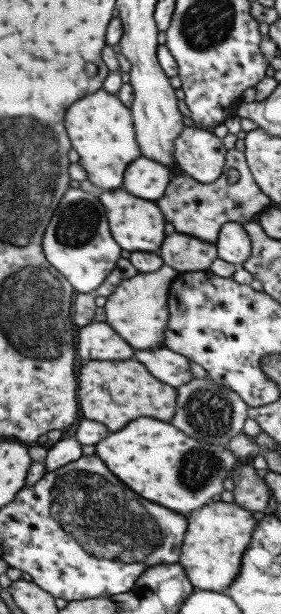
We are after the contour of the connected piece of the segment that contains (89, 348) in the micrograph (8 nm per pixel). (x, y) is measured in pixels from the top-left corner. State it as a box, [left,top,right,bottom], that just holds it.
[78,321,134,360]

